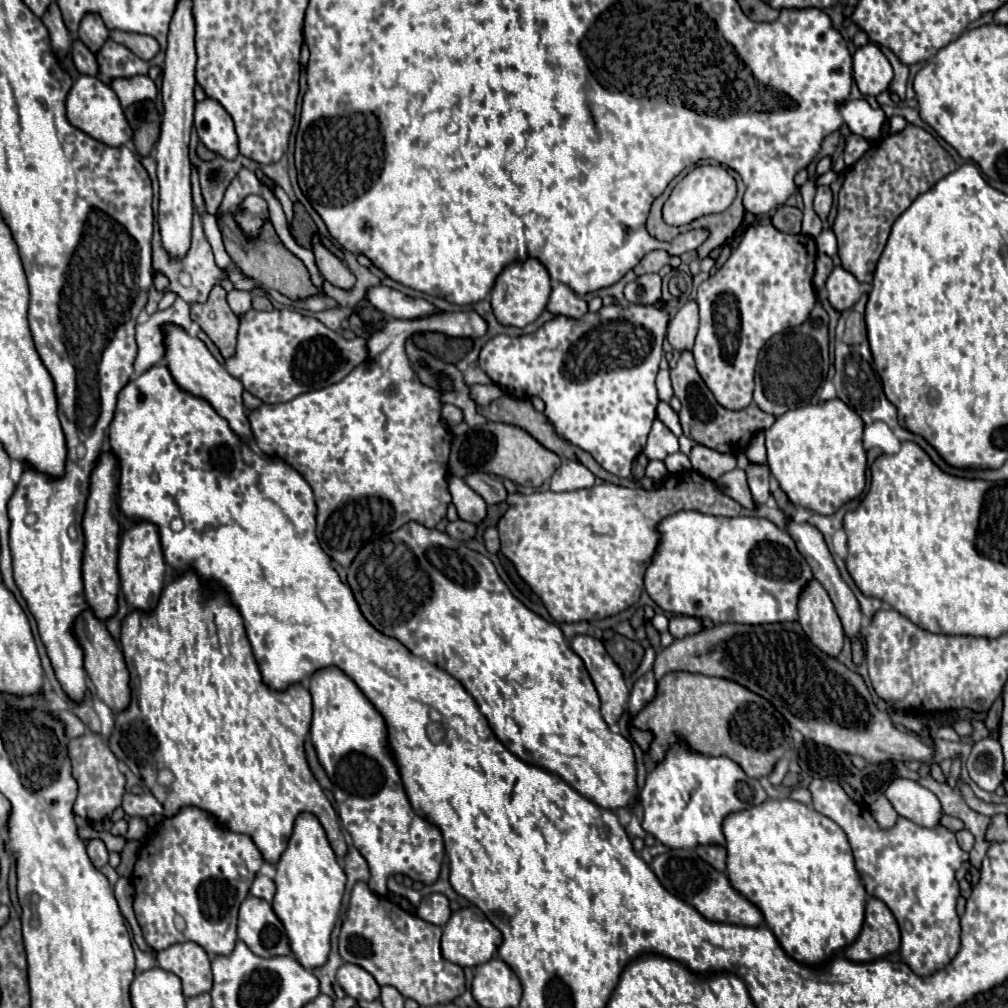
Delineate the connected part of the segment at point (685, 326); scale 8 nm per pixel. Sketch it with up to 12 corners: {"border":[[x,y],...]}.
{"border":[[688,301],[668,325],[674,349],[694,347],[698,305]]}

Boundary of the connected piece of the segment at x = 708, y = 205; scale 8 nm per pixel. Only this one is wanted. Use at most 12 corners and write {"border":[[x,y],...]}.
{"border":[[698,165],[662,207],[668,225],[724,211],[736,181],[724,167]]}

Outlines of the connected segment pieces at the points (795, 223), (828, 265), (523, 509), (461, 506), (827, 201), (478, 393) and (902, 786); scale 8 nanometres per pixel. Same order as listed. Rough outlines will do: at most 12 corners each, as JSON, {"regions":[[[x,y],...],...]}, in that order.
{"regions":[[[782,205],[772,225],[782,233],[800,233],[802,211]],[[826,254],[816,259],[816,287],[824,289],[832,271],[832,259]],[[696,471],[522,495],[500,551],[558,623],[640,599],[656,523],[738,517]],[[448,475],[448,491],[464,521],[480,523],[486,501],[460,477]],[[818,187],[814,211],[822,221],[832,207],[830,187]],[[494,383],[472,385],[470,397],[476,405],[488,405],[504,395]],[[910,779],[886,789],[898,815],[920,827],[942,817],[938,797]]]}

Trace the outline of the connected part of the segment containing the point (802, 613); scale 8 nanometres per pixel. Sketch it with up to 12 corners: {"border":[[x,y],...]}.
{"border":[[812,579],[798,621],[816,647],[838,657],[844,629],[826,589]]}

